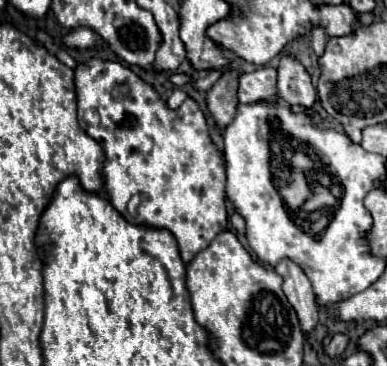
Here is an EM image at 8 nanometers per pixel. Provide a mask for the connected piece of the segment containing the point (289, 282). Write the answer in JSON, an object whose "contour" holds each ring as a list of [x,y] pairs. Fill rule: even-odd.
{"contour":[[[290,258],[280,260],[274,266],[274,270],[284,278],[282,290],[288,298],[288,302],[292,304],[292,308],[296,310],[300,324],[302,324],[302,330],[310,332],[318,322],[318,310],[316,310],[316,296],[314,296],[314,290],[312,290],[308,276]]]}

